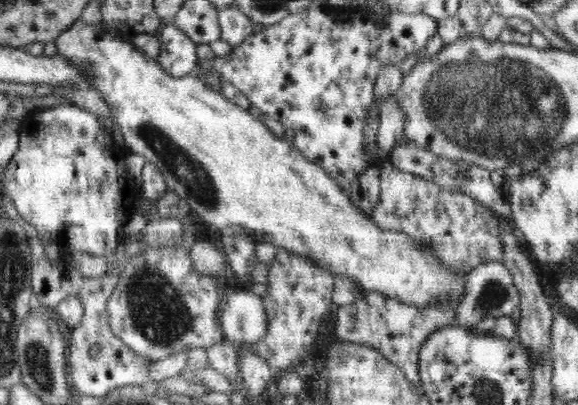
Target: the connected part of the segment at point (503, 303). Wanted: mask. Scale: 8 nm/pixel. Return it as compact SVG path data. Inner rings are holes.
M484 262L464 275L464 293L456 304L456 313L450 324L465 330L471 329L483 319L510 315L519 305L520 294L505 263Z

